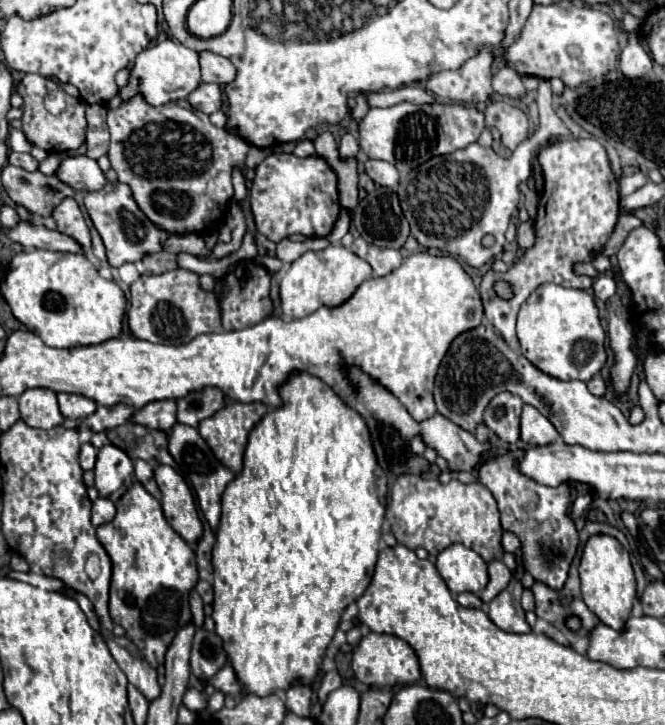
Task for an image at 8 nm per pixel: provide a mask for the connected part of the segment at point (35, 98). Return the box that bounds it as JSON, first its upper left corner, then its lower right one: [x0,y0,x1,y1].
[16,74,86,152]

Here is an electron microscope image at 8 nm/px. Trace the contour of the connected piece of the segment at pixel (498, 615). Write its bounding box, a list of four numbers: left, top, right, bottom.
[488,580,530,632]

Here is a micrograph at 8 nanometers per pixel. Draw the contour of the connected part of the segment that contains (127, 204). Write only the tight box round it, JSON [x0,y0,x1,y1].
[84,182,170,268]

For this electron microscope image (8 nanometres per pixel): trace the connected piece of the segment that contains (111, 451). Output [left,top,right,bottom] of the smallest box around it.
[94,444,134,498]

